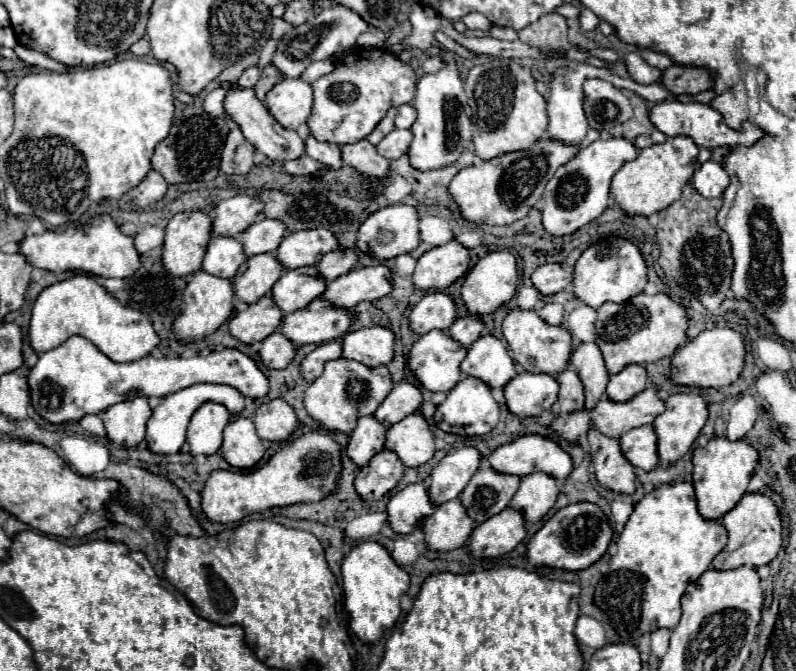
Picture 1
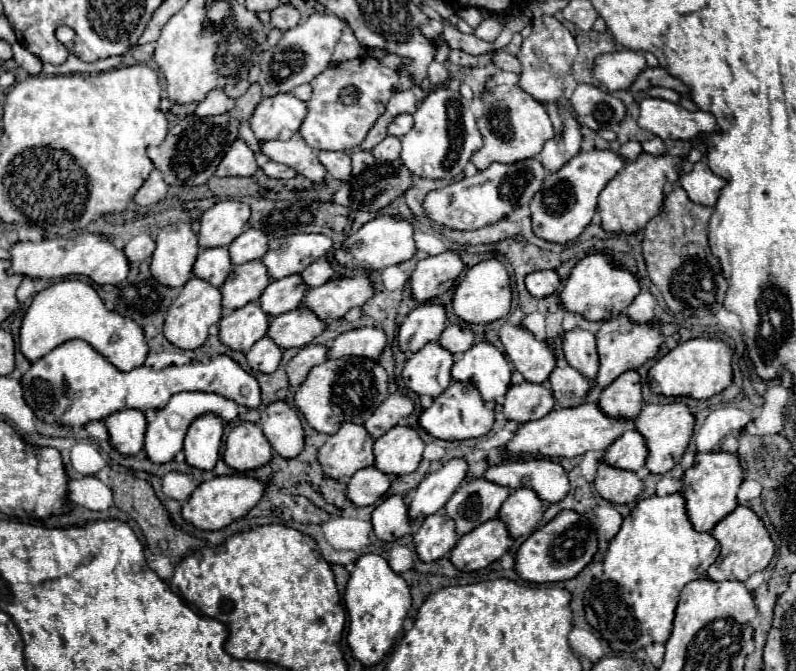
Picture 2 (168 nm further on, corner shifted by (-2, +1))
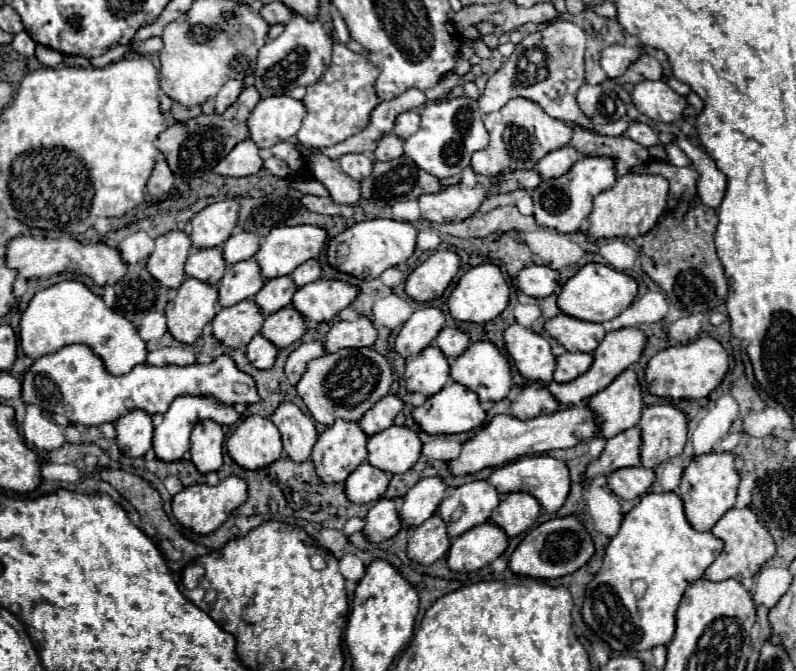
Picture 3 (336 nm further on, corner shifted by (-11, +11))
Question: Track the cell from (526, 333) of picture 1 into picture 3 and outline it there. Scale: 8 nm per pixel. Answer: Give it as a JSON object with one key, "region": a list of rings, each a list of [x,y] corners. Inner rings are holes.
{"region":[[[517,323],[509,325],[503,333],[505,349],[509,351],[517,371],[527,381],[553,381],[555,357],[551,353],[551,345],[537,333]]]}

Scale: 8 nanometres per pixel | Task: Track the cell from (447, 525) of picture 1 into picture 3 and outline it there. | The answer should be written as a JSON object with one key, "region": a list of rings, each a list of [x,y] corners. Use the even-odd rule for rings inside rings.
{"region":[[[433,515],[423,525],[411,531],[407,557],[419,565],[431,565],[447,555],[449,545],[451,539],[447,537],[447,527],[443,519],[439,519],[439,515]]]}

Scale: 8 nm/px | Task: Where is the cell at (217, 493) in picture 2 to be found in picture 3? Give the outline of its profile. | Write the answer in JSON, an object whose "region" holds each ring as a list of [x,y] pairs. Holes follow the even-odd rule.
{"region":[[[231,475],[225,481],[221,481],[217,487],[211,487],[205,483],[185,487],[181,493],[177,493],[173,497],[171,513],[177,519],[177,523],[183,525],[185,529],[191,529],[193,533],[199,533],[199,535],[209,535],[231,515],[233,509],[237,509],[241,503],[245,503],[245,499],[247,499],[247,483],[243,479]]]}

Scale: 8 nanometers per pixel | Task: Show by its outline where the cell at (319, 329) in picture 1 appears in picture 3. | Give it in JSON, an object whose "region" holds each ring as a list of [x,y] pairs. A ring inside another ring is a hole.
{"region":[[[283,307],[277,313],[267,315],[261,327],[261,335],[267,341],[271,341],[277,349],[285,349],[291,343],[299,341],[303,333],[305,333],[305,319],[293,307]]]}

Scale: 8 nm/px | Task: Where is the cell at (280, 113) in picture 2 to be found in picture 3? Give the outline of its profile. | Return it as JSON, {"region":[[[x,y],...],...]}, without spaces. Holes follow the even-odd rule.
{"region":[[[289,95],[261,99],[247,119],[249,139],[259,149],[269,149],[275,143],[287,141],[299,131],[303,115],[303,103]]]}

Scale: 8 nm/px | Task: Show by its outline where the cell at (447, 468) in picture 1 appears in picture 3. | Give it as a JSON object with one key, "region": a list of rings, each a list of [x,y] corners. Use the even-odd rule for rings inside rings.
{"region":[[[439,477],[421,479],[411,491],[405,495],[405,501],[399,505],[399,519],[409,527],[419,527],[427,521],[439,507],[445,495],[445,483]]]}

